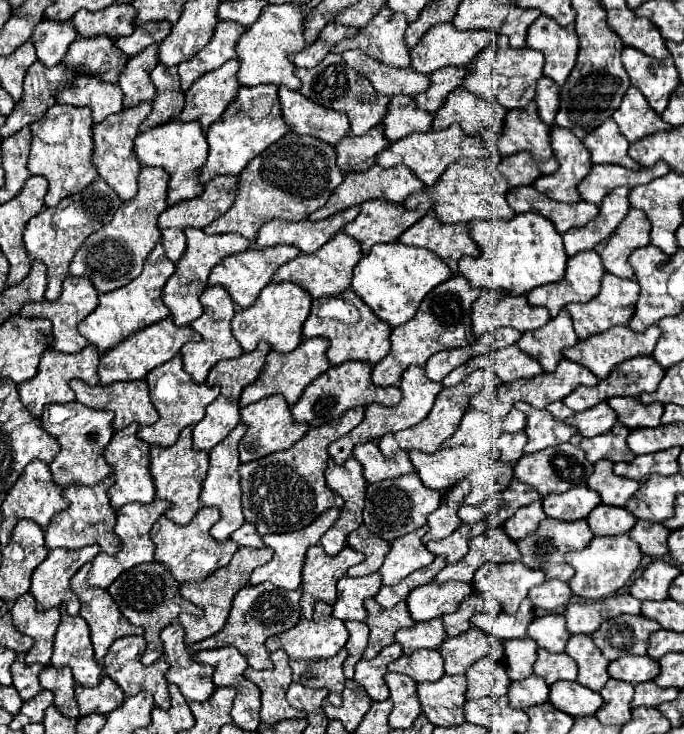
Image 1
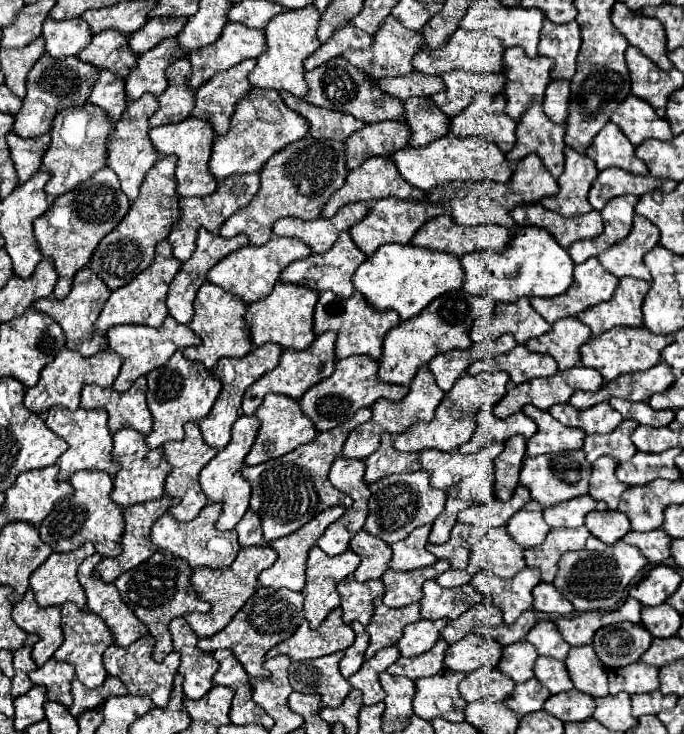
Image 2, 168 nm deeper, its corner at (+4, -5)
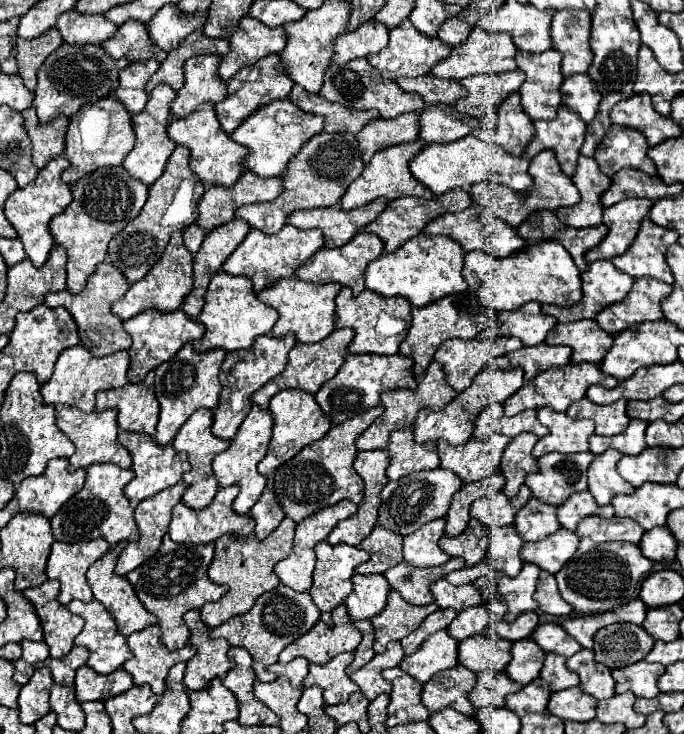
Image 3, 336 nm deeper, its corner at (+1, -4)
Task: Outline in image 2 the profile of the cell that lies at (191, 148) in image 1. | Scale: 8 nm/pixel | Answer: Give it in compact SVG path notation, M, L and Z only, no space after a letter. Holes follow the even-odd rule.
M187 117L185 121L175 123L175 125L153 127L149 131L149 137L151 137L155 151L161 157L169 157L169 155L177 157L175 179L177 179L177 195L179 197L205 197L217 189L217 181L209 175L209 167L207 167L207 161L211 155L211 143L215 137L215 133L207 121Z

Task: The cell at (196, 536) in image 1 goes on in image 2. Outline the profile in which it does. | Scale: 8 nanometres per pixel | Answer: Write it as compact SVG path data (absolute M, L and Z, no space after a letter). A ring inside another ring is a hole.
M219 503L205 505L201 509L201 513L189 523L179 523L179 521L171 519L169 513L165 513L153 525L151 541L157 549L163 549L165 553L173 555L175 559L187 561L191 569L197 569L197 567L225 569L225 567L229 567L229 563L233 563L233 559L237 557L241 547L237 543L237 533L235 531L217 531L215 529L215 521L219 519L219 515L221 515L221 505Z

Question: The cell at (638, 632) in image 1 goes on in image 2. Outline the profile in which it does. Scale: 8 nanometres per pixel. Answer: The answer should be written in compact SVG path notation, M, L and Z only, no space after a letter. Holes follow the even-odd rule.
M615 623L601 627L593 639L597 657L605 667L623 667L639 661L639 657L649 649L653 635L643 625Z

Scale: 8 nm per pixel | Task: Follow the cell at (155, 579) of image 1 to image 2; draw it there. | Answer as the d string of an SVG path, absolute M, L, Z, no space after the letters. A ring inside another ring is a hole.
M157 551L151 559L147 559L145 563L141 563L135 569L129 569L115 581L115 587L119 589L119 595L125 601L125 605L131 607L131 611L137 615L137 619L149 629L151 637L155 639L153 661L157 661L157 663L161 663L165 659L165 655L173 651L171 635L167 629L171 619L185 615L185 613L193 613L193 611L205 613L211 609L209 603L201 601L197 597L197 593L193 591L193 587L189 585L189 575L191 575L191 567L185 561L173 559L171 555Z

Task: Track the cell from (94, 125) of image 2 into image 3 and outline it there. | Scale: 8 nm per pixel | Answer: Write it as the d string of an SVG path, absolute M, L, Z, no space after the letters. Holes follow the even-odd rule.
M102 98L94 104L82 106L72 118L66 132L66 158L70 160L70 168L62 174L64 182L74 184L84 174L94 172L96 168L104 166L120 166L126 158L126 154L132 150L132 144L136 140L136 134L132 130L132 116L126 110L126 106L114 98Z

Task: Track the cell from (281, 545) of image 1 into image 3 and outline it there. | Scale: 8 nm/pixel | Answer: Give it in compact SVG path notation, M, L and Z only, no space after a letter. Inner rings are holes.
M342 500L334 506L328 506L324 510L318 510L316 514L312 514L312 518L304 518L304 522L300 522L300 526L296 528L296 536L294 536L294 548L292 552L288 554L288 558L284 558L282 562L276 564L274 572L278 574L280 582L290 586L292 590L296 592L308 592L310 586L312 586L312 570L314 570L314 564L316 564L316 554L314 554L314 546L320 542L320 540L326 540L328 534L332 532L332 528L340 522L340 520L346 520L350 516L354 516L358 510L358 506L350 500Z

